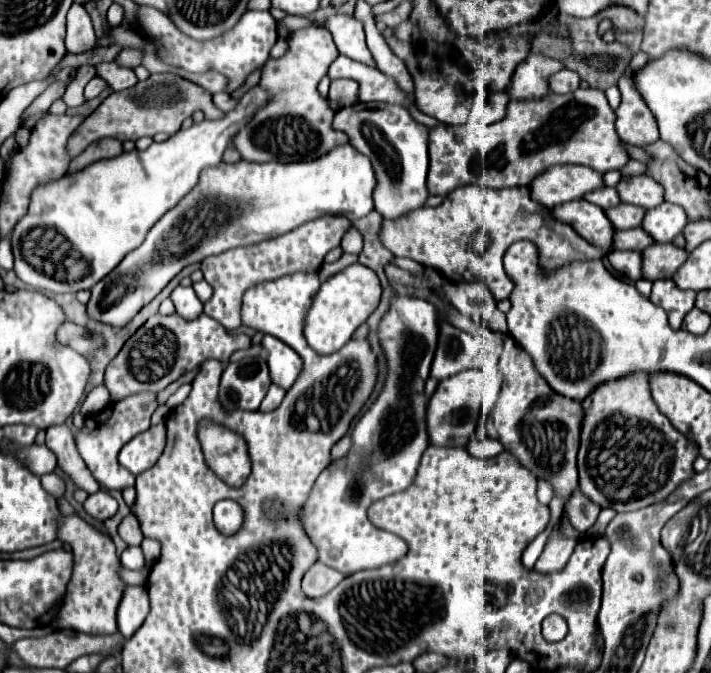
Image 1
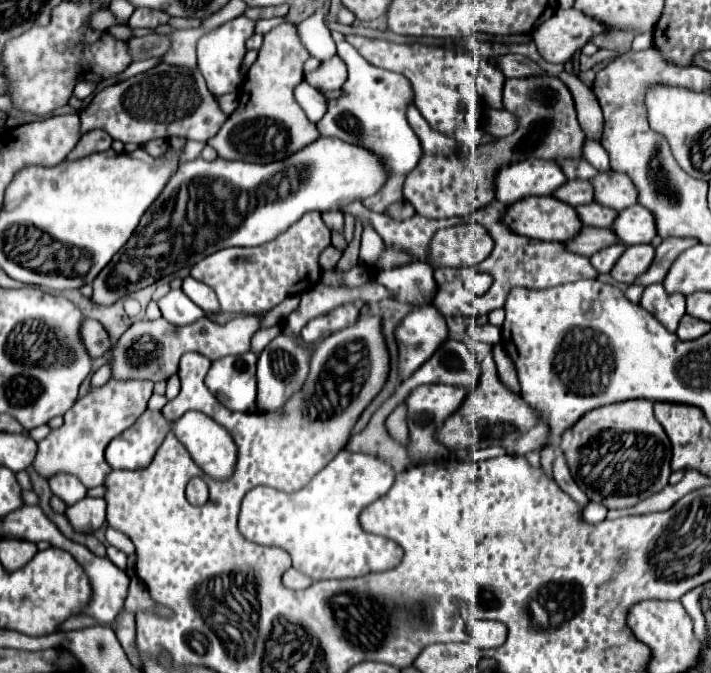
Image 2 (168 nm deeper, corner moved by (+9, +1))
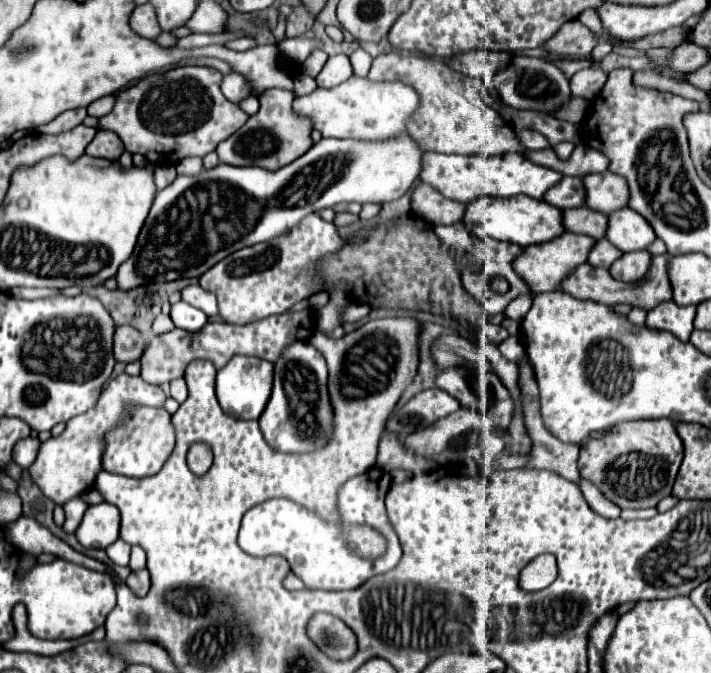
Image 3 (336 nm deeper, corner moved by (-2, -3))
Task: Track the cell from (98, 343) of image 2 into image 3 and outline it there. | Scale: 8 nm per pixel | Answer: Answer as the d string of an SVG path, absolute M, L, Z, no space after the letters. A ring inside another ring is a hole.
M131 325L117 327L115 345L113 345L113 353L115 353L117 361L121 361L121 363L139 361L145 347L147 347L147 337L141 335L135 327L131 327Z

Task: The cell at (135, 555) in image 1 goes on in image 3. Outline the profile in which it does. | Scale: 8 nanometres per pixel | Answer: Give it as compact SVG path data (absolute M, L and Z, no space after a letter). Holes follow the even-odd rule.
M117 539L117 541L115 541L113 545L109 545L105 551L107 551L109 559L111 559L115 565L127 565L127 563L129 563L131 545L127 545L123 539Z

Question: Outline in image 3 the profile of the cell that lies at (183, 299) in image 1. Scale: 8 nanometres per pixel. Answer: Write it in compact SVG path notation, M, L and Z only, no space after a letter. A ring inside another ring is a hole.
M175 303L171 307L171 319L175 323L175 327L179 329L187 329L187 331L199 331L205 323L207 323L207 315L195 307L191 307L189 303Z

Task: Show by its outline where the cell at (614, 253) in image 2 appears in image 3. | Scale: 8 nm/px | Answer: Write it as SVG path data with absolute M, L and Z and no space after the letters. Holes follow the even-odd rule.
M599 239L595 241L595 245L591 247L589 251L589 257L587 257L587 263L591 263L593 267L603 267L603 269L609 269L611 263L615 259L619 259L621 251L611 247L611 243L607 243L607 239Z

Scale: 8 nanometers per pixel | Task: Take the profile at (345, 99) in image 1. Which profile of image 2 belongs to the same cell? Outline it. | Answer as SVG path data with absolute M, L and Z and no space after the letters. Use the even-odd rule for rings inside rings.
M336 55L336 59L330 59L328 63L322 63L316 71L306 75L306 81L320 89L320 91L336 91L342 89L346 83L346 67L344 61Z

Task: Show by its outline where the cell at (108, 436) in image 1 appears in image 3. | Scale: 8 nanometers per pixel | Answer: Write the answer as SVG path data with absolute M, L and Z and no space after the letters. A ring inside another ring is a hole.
M121 373L103 389L99 403L91 411L69 419L61 435L49 437L45 443L41 443L37 459L29 467L31 479L37 483L37 487L43 491L47 499L51 499L57 505L67 503L69 499L77 497L85 489L93 487L93 481L101 471L103 435L109 431L109 427L115 427L123 419L125 405L133 403L133 405L147 405L147 407L163 407L165 399L167 397L161 391L161 387L151 385L141 377L131 377L127 373Z

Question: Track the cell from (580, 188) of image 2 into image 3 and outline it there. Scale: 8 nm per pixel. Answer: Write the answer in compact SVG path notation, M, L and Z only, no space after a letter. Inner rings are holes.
M563 177L551 191L543 195L545 203L559 207L559 209L569 209L569 207L581 207L583 205L583 185L579 177Z

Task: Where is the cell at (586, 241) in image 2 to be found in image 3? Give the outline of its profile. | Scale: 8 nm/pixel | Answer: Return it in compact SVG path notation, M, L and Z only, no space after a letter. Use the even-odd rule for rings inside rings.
M563 233L557 239L551 239L549 243L539 243L531 247L523 247L523 251L513 259L515 273L527 283L529 291L533 295L547 293L547 291L559 291L559 285L567 275L571 275L581 263L587 261L587 251L593 247L595 239L587 239L583 235L575 233Z

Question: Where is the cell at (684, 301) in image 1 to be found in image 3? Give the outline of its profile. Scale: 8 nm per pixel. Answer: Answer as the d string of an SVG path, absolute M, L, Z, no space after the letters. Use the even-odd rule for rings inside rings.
M667 301L647 313L645 325L649 329L657 331L669 331L681 341L689 341L693 331L693 319L695 319L695 307L679 307L673 301Z

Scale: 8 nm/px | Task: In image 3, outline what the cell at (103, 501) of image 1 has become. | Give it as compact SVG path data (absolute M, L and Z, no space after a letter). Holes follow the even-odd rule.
M109 503L91 505L75 531L79 543L87 549L105 549L119 539L119 509Z

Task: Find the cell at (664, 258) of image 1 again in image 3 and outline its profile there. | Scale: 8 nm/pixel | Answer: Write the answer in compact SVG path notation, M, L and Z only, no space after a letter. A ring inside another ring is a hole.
M631 251L623 253L609 269L609 273L625 283L639 281L651 263L651 255L647 251Z

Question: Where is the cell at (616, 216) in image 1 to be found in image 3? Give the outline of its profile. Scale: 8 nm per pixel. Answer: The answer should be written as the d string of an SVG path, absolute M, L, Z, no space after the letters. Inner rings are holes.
M587 207L567 209L567 211L563 211L563 227L569 233L603 239L603 231L607 229L607 217L603 213L587 209Z

